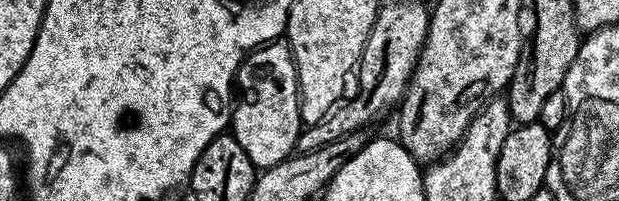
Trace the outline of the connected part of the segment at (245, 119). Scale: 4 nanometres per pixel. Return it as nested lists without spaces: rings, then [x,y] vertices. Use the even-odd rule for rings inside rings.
[[[284,38],[273,40],[259,47],[252,56],[253,65],[259,74],[257,85],[251,86],[243,95],[239,105],[231,113],[231,133],[251,157],[254,167],[264,169],[279,165],[279,161],[294,154],[301,121],[300,91],[297,69]]]

